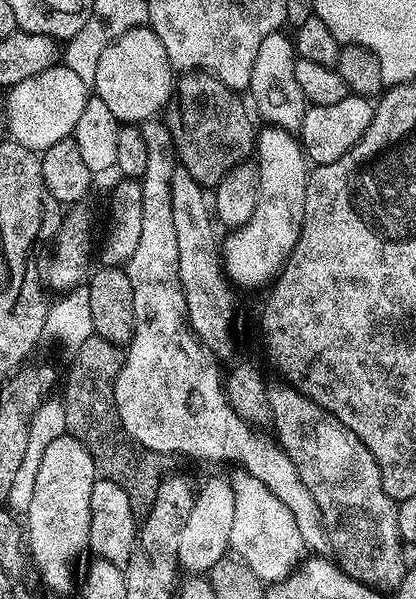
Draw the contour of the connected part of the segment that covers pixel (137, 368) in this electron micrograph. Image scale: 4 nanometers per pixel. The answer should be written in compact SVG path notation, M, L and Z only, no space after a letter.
M152 119L142 122L143 138L145 139L145 151L149 155L145 159L145 171L141 178L141 202L142 202L142 230L141 236L138 238L137 251L125 264L127 274L129 275L129 283L133 283L133 319L135 320L135 330L133 331L133 339L125 347L125 356L123 358L123 366L115 380L115 406L117 407L117 415L119 422L123 425L123 429L127 432L127 436L135 442L136 445L142 445L144 449L148 449L156 455L164 455L163 453L185 453L189 457L200 457L203 461L240 461L242 468L250 473L252 477L261 479L261 483L265 483L265 487L269 487L269 491L273 491L273 495L277 495L277 499L281 499L281 503L285 503L285 507L289 507L289 515L293 515L293 519L297 519L297 531L301 531L301 539L304 546L312 554L323 555L328 552L327 533L323 530L323 516L319 510L319 504L313 499L313 495L309 495L309 489L305 487L305 483L301 483L301 475L297 475L297 467L293 467L293 459L289 459L287 452L279 446L278 440L274 436L258 437L256 430L235 410L232 405L227 402L227 390L225 388L224 378L219 377L219 369L216 358L203 348L203 344L199 342L199 338L191 329L191 325L187 322L187 304L185 303L185 295L181 291L181 283L179 282L179 272L177 271L177 230L173 228L173 203L169 187L173 183L173 171L177 167L175 161L175 141L171 138L171 133L162 125L161 120Z

